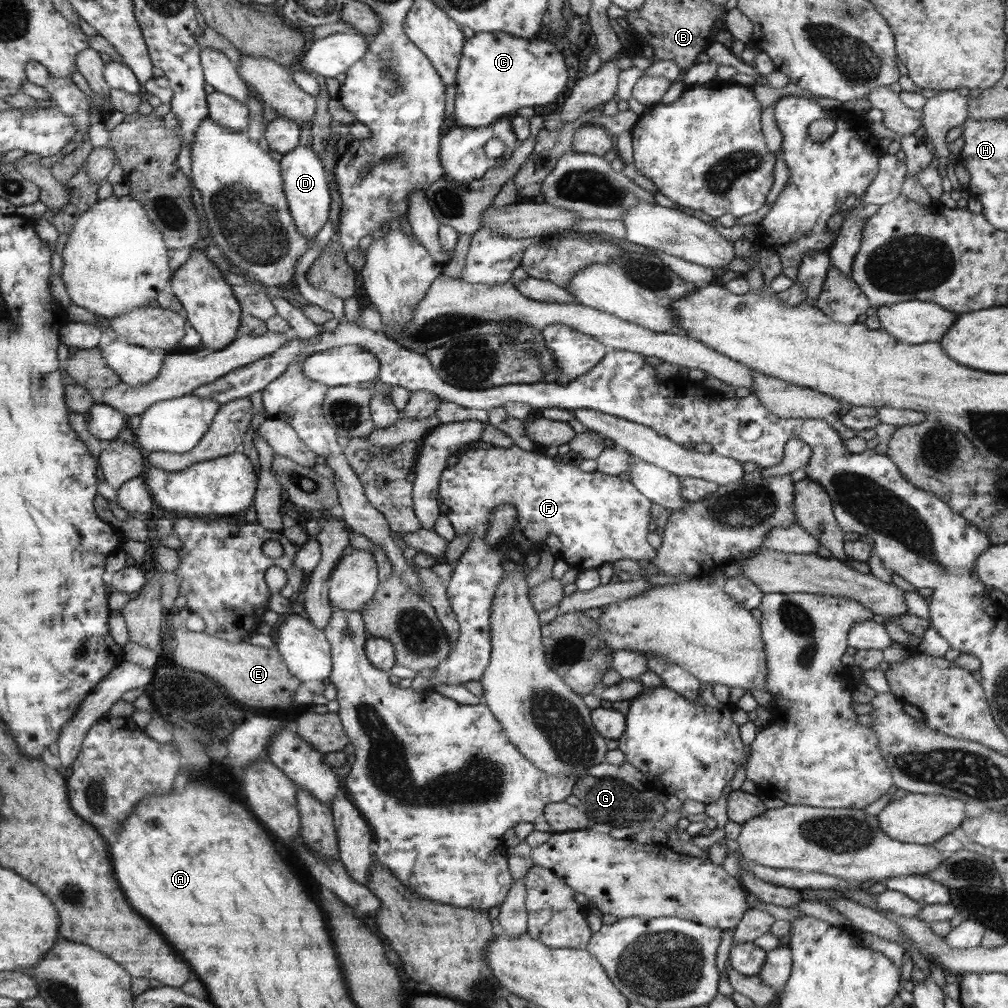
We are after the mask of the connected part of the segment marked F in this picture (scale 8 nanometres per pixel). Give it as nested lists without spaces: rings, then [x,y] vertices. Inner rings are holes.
[[[512,445],[510,448],[474,448],[458,455],[459,461],[446,467],[439,478],[439,500],[449,508],[449,518],[457,536],[469,534],[469,543],[462,556],[453,565],[447,595],[451,609],[459,623],[458,641],[452,653],[437,666],[437,672],[428,676],[428,690],[436,691],[441,685],[460,685],[470,681],[480,681],[492,660],[492,600],[496,588],[504,576],[502,558],[510,558],[514,552],[524,557],[525,552],[537,552],[548,534],[555,534],[562,543],[561,558],[579,571],[596,569],[615,560],[649,560],[652,562],[657,551],[650,546],[647,536],[650,522],[653,522],[651,508],[653,502],[628,481],[625,476],[612,476],[598,470],[584,472],[578,466],[557,462],[546,452],[529,451]],[[510,504],[516,508],[516,524],[499,543],[500,548],[486,544],[486,532],[490,528],[490,514],[502,506]]]

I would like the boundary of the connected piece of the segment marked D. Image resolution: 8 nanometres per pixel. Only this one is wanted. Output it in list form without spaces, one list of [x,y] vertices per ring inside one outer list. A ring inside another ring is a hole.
[[[298,146],[293,153],[284,155],[280,160],[280,166],[285,180],[285,194],[288,196],[290,212],[296,220],[297,229],[306,238],[313,240],[329,219],[330,202],[332,202],[322,160],[314,154],[311,147]]]

